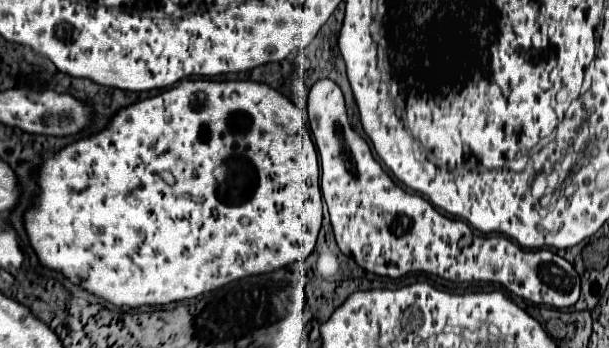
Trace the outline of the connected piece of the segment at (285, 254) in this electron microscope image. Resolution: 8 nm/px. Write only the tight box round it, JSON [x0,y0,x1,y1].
[25,79,333,309]

